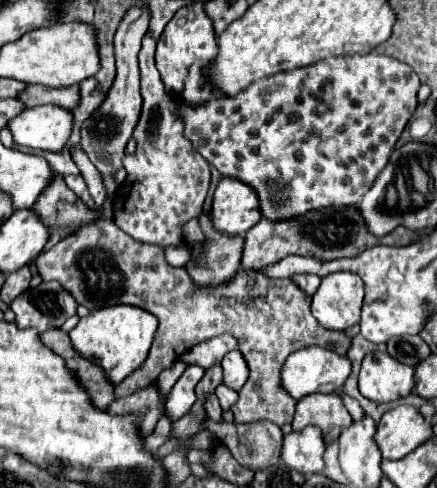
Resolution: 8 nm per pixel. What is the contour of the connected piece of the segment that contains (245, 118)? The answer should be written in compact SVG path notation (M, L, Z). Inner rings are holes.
M378 52L332 56L312 66L278 72L276 76L252 82L236 96L208 100L200 106L176 100L176 114L184 122L184 136L192 140L196 152L200 152L210 166L222 176L242 180L254 188L260 200L260 214L266 220L288 220L316 208L356 206L362 200L388 164L390 152L418 106L418 86L420 80L414 70L396 58ZM320 144L338 144L338 154L324 154ZM272 184L282 186L288 198L272 200Z

